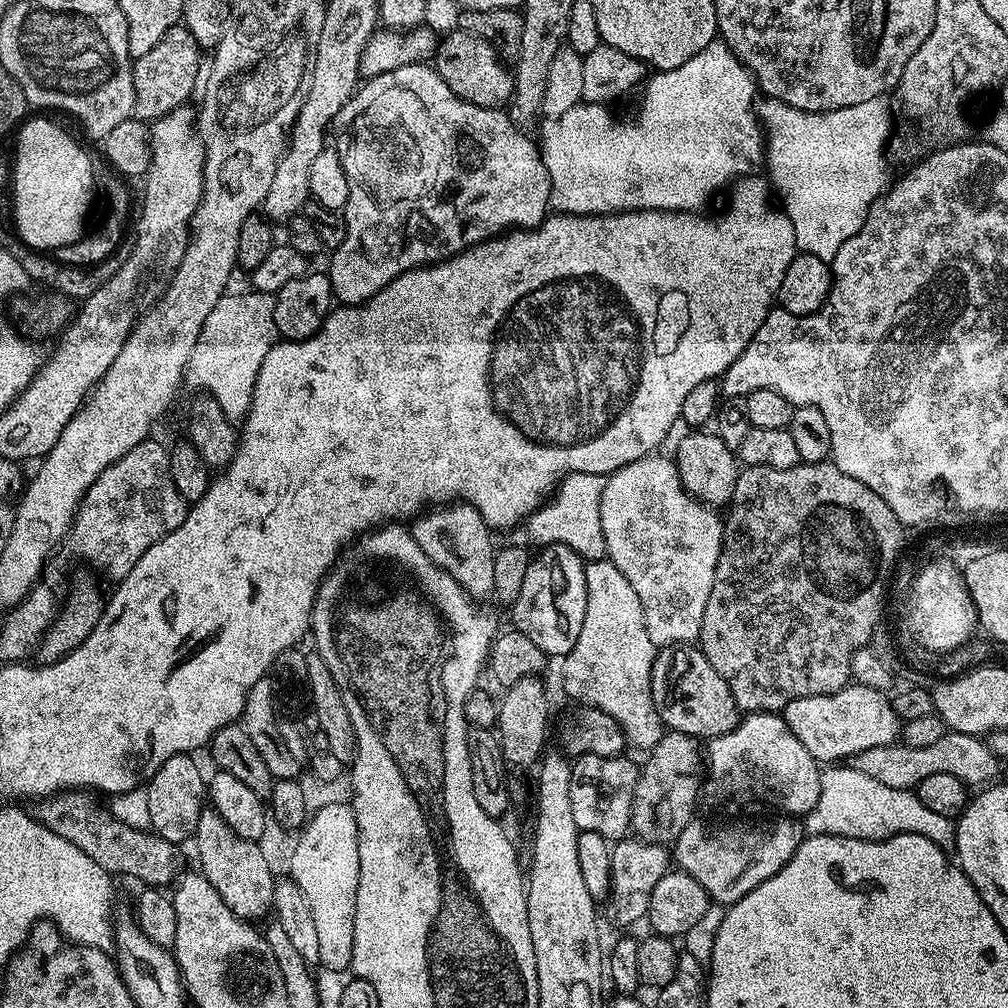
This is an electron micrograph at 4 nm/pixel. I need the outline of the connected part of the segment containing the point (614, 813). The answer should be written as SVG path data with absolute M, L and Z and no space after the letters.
M593 752L575 757L570 774L570 810L574 810L574 822L581 832L593 832L609 842L625 839L632 822L636 780L640 776L638 764L626 757Z

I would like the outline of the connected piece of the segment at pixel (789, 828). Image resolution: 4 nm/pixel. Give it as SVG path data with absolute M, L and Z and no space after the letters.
M693 818L674 842L675 867L694 877L706 890L709 901L725 906L737 904L754 886L778 874L800 845L801 825L799 828L795 819L783 819L774 821L769 828L751 828L748 824L724 824L719 828Z

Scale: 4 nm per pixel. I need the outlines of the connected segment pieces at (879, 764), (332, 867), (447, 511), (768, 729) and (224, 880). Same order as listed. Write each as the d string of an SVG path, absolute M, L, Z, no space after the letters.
M951 730L945 731L944 736L931 746L910 746L897 742L874 746L874 750L862 750L851 757L850 767L874 778L874 782L882 782L882 786L894 786L894 790L915 790L922 778L930 778L930 774L954 774L954 778L966 785L984 786L995 781L999 777L996 775L1002 771L999 758L981 737Z
M324 802L307 817L299 833L297 849L294 850L290 876L302 890L304 902L310 906L310 914L314 914L314 926L318 933L319 967L329 968L332 972L347 973L352 966L354 906L358 894L358 826L351 803L327 804Z
M449 502L429 507L411 521L410 531L414 542L418 542L422 554L426 554L430 562L446 570L446 574L450 574L454 582L462 585L473 601L484 602L480 600L493 595L496 557L494 543L492 544L493 533L482 518L482 514L474 510L474 506L463 502Z
M755 712L745 715L736 728L726 735L717 736L712 741L709 741L706 746L706 775L702 780L702 796L706 801L709 800L712 804L733 804L736 808L764 808L768 803L778 804L783 806L787 811L785 812L790 816L806 816L810 809L812 809L818 800L818 794L821 792L821 782L820 782L821 769L819 763L813 758L802 742L799 742L798 738L794 737L794 734L788 728L788 724L785 722L784 718L777 713L768 712Z
M206 806L198 818L198 826L194 837L196 852L200 855L199 871L222 894L222 902L230 906L230 910L239 920L260 922L264 915L273 911L274 890L277 877L272 874L266 861L262 858L257 841L238 838L234 830L218 814L215 808Z

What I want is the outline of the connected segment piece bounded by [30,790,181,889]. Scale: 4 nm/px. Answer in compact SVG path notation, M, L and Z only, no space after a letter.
M84 790L62 792L55 798L44 798L33 803L36 805L30 808L30 812L41 824L74 842L78 850L90 854L90 858L94 858L94 862L98 862L105 872L121 872L124 876L141 880L141 885L158 889L171 885L181 871L177 845L166 842L151 830L131 828L107 811L92 812L92 800L87 795L91 796Z

